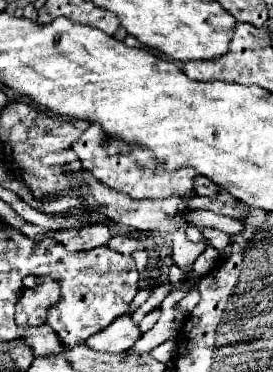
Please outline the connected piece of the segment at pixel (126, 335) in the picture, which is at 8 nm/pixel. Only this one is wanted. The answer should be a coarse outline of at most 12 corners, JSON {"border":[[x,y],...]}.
{"border":[[129,314],[93,334],[99,352],[127,352],[143,336]]}

